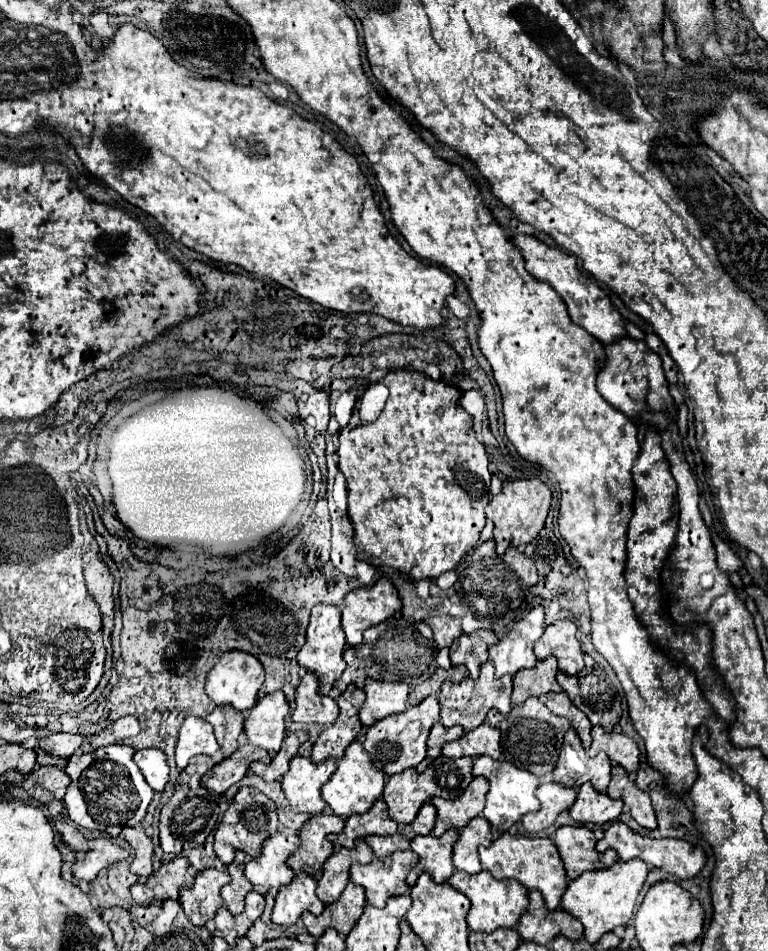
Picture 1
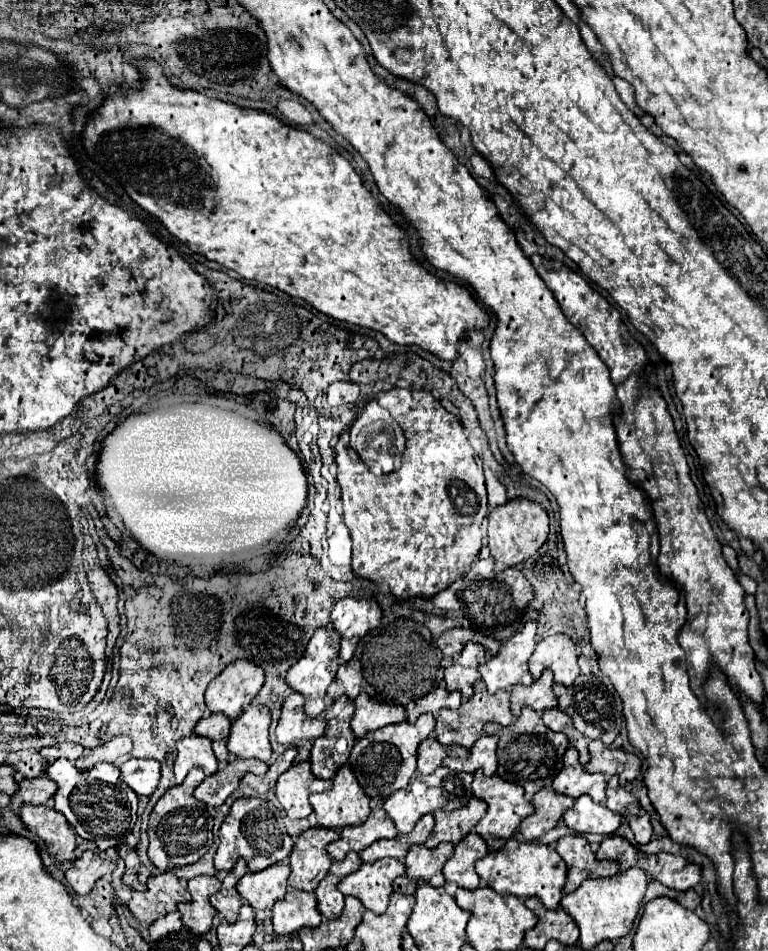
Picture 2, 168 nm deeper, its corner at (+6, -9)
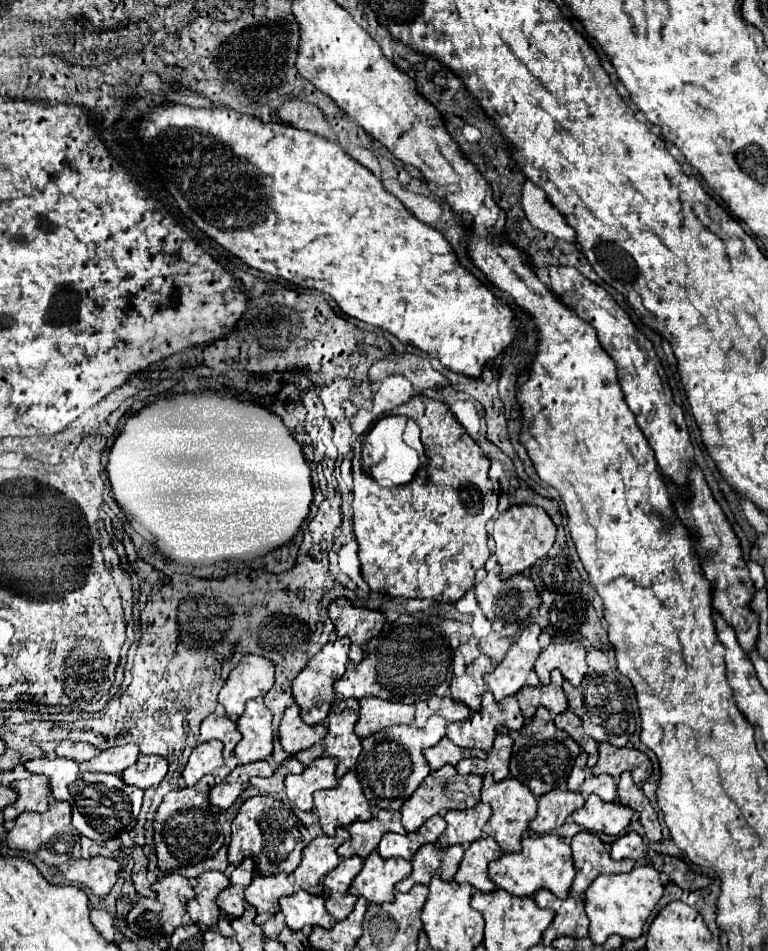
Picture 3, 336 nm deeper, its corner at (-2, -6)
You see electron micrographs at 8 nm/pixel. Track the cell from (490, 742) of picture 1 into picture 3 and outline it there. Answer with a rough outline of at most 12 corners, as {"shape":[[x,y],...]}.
{"shape":[[498,734],[486,764],[496,780],[508,776],[512,738]]}

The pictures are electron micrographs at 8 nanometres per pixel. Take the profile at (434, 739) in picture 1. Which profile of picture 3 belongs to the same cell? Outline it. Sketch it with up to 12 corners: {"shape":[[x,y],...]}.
{"shape":[[446,736],[424,750],[432,770],[456,766],[462,758],[486,758],[482,750],[462,750]]}

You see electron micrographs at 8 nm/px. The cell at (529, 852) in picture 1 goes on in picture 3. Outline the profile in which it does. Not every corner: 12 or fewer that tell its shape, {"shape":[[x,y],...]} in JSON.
{"shape":[[556,834],[522,838],[522,850],[490,862],[512,896],[546,888],[564,900],[576,872]]}

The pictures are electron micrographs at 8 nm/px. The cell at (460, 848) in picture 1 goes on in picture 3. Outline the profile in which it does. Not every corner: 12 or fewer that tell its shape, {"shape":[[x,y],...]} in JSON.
{"shape":[[478,838],[464,852],[456,872],[480,892],[496,890],[488,864],[502,856],[492,838]]}

